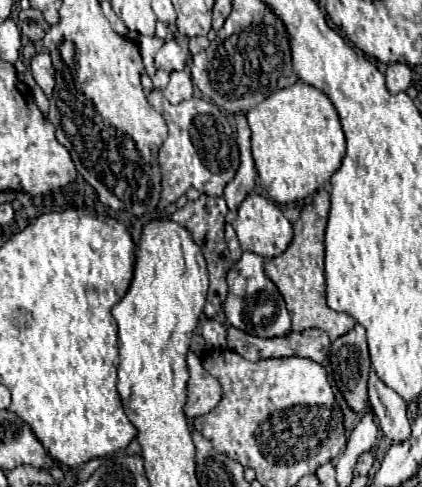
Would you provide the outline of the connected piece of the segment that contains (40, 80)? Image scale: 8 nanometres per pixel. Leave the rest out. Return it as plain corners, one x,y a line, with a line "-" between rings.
38,53
30,63
30,71
32,71
36,83
40,85
40,89
46,93
46,97
50,97
52,89
54,89
54,67
52,67
50,55

